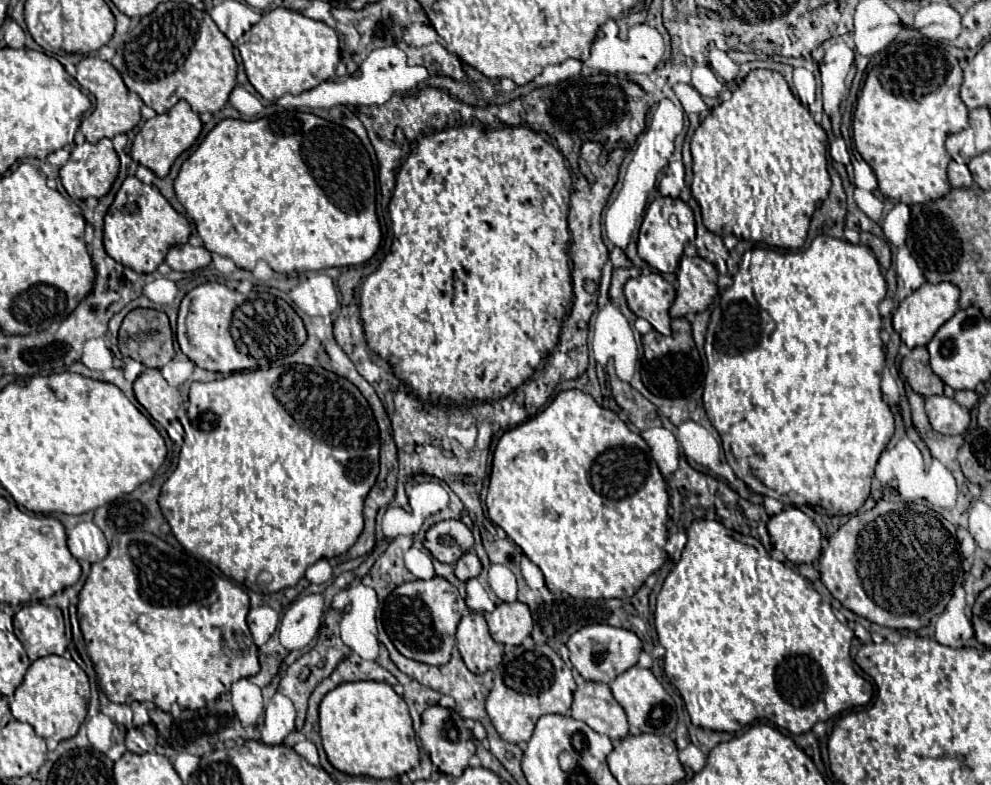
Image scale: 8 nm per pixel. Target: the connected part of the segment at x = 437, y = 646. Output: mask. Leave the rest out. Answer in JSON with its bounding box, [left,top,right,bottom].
[383,578,465,666]

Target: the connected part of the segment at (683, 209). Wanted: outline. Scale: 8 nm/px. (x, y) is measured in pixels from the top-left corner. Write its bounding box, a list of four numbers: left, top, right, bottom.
[637,196,696,273]

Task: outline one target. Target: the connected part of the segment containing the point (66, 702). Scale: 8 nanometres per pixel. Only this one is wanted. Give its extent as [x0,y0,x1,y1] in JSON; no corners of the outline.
[10,651,89,742]

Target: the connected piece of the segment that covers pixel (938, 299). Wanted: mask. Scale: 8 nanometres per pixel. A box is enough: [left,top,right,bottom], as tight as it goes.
[893,282,959,346]

